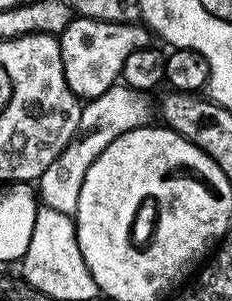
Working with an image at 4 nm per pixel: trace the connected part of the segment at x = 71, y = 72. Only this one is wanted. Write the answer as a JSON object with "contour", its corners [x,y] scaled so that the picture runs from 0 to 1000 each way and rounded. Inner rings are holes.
{"contour":[[[310,63],[302,86],[250,116],[263,153],[263,206],[280,219],[280,272],[297,299],[371,339],[453,312],[453,299],[496,289],[530,249],[539,193],[573,166],[655,156],[659,110],[612,76],[526,80],[522,73],[435,73],[431,66]]]}

